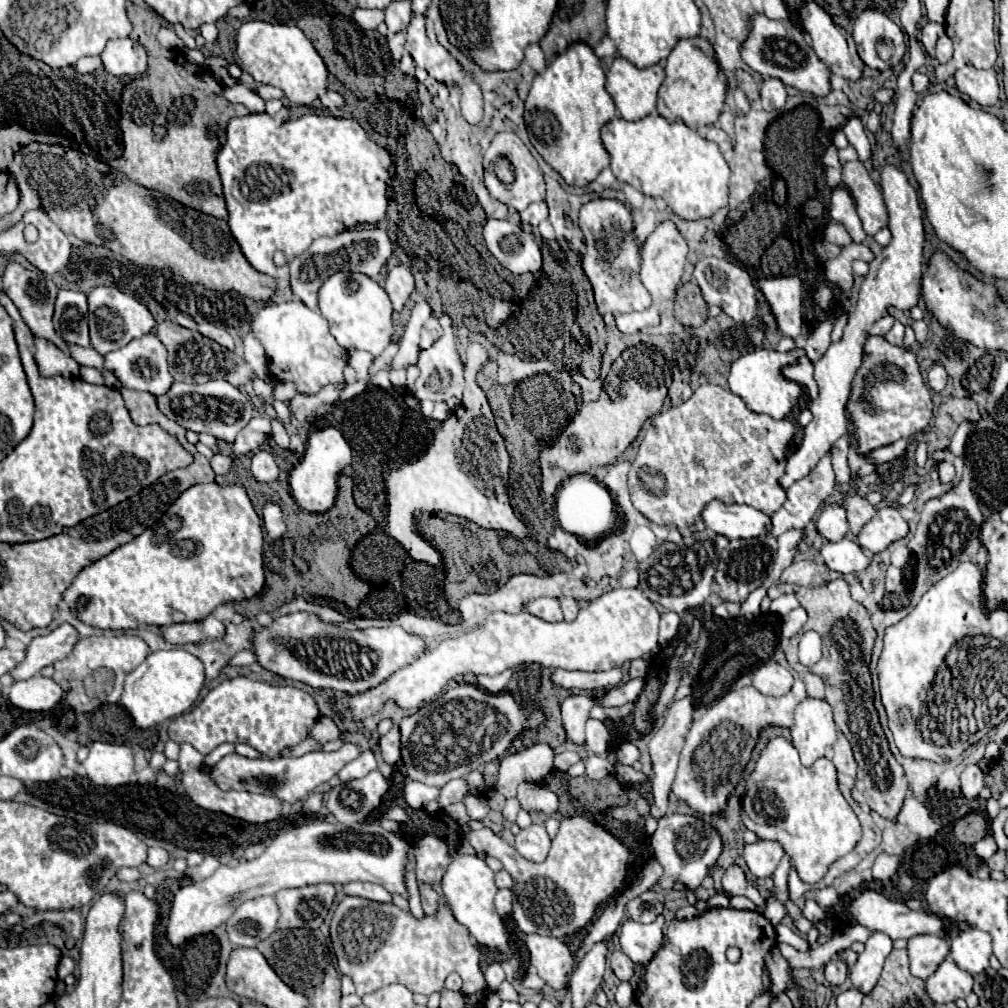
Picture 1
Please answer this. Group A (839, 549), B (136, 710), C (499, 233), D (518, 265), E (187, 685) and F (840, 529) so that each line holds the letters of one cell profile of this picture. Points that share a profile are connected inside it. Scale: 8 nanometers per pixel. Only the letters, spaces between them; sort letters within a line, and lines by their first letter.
A
B E
C D
F

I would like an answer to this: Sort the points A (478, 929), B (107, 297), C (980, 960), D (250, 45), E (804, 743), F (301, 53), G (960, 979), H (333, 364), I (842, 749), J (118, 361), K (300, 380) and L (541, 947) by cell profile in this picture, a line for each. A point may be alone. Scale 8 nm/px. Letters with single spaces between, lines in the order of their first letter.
A
B
C
D F
E
G
H K
I
J
L

